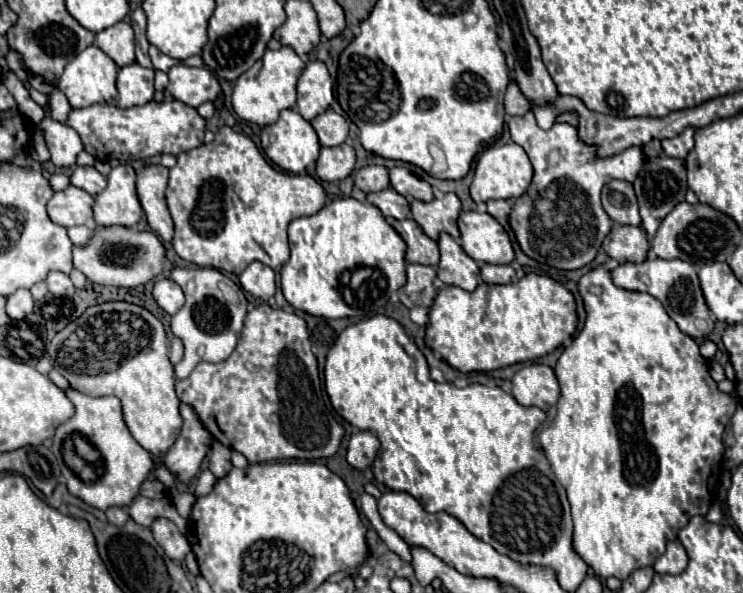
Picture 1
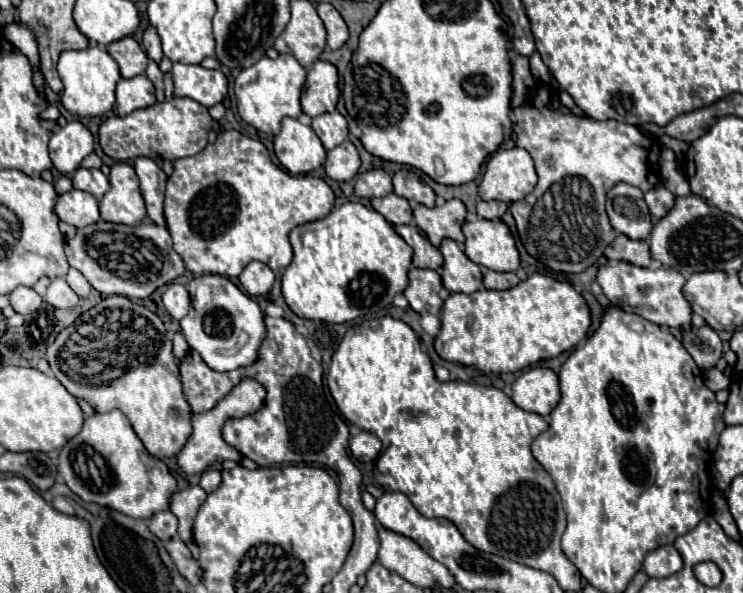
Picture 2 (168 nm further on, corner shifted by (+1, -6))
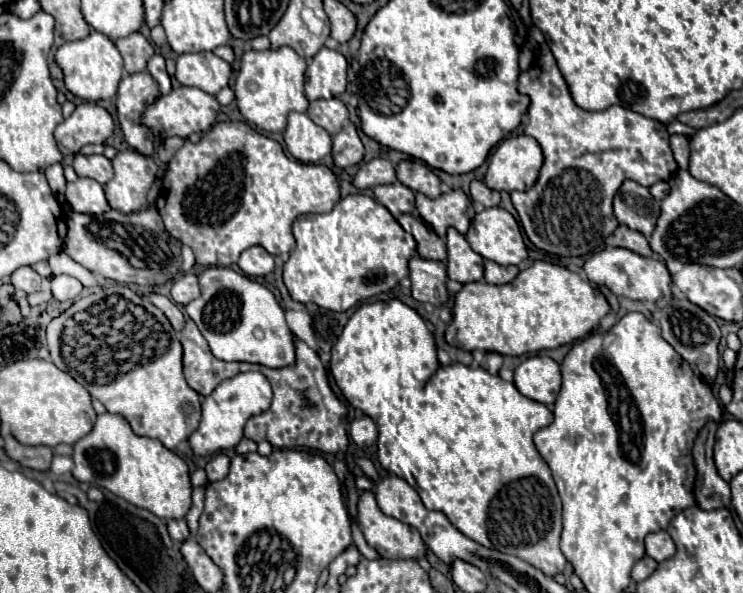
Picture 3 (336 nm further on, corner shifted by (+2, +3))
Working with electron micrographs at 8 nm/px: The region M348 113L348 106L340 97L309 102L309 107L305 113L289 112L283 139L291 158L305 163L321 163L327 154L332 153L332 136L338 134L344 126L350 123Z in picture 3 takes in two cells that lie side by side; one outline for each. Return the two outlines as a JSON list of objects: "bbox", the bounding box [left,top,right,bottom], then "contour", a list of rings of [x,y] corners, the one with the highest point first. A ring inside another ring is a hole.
[{"bbox":[305,97,350,136],"contour":[[[340,97],[309,102],[309,107],[305,113],[312,122],[322,126],[332,136],[338,134],[344,126],[350,123],[348,106]]]},{"bbox":[283,112,332,163],"contour":[[[289,112],[287,118],[287,127],[284,129],[283,139],[287,146],[287,151],[291,158],[305,163],[321,163],[327,154],[332,153],[332,135],[324,130],[322,126],[318,126],[308,118],[306,113]]]}]

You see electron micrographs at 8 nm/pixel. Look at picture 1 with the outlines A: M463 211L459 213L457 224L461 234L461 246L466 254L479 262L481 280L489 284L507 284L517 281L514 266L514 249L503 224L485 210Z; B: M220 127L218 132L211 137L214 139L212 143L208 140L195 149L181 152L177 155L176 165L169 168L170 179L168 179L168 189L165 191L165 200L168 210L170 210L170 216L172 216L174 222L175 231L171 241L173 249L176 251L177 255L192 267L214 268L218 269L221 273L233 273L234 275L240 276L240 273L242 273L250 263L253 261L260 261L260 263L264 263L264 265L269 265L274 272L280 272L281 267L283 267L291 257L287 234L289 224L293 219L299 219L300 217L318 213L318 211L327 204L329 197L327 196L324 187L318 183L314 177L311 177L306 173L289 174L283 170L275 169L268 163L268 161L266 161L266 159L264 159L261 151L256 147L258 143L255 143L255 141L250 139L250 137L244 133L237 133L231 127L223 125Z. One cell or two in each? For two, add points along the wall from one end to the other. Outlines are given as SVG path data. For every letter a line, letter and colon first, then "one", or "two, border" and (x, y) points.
A: two, border (480, 263), (497, 264), (513, 264)
B: one

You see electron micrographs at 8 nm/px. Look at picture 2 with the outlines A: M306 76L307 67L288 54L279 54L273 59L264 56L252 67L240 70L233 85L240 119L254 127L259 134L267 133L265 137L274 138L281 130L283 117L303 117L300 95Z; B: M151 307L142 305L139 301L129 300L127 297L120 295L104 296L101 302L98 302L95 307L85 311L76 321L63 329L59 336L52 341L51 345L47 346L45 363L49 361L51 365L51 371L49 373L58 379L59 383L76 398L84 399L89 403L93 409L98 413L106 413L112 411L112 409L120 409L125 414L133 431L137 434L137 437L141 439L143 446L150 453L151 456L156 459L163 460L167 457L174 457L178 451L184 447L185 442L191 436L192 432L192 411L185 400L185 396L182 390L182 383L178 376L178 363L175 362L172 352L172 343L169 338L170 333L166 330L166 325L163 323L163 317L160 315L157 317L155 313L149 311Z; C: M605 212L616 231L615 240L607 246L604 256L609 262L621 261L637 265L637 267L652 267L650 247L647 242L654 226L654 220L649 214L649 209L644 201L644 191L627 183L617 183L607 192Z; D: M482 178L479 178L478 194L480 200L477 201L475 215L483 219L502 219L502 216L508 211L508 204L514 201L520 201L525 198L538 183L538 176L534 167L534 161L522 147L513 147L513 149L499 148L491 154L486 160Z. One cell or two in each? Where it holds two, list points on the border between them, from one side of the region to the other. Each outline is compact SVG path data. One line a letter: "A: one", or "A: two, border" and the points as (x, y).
A: one
B: one
C: two, border (617, 233), (632, 238), (646, 241)
D: two, border (480, 200), (494, 199), (507, 204)

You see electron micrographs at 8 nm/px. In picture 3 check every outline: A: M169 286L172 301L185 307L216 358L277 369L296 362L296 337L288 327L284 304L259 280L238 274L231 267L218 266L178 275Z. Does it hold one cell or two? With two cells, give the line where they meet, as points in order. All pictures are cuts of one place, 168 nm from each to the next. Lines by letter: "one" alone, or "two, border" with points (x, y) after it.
A: two, border (199, 272), (199, 295), (184, 306)

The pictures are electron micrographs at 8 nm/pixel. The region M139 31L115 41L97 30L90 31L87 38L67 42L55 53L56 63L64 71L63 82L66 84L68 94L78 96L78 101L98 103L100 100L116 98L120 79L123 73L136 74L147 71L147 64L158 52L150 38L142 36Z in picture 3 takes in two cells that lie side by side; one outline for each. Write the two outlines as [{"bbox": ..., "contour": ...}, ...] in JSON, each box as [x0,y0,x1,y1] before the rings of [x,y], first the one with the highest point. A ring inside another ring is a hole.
[{"bbox":[55,30,124,103],"contour":[[[97,30],[90,31],[87,38],[67,42],[55,53],[56,63],[64,71],[63,82],[68,94],[78,96],[78,101],[98,103],[100,100],[116,98],[120,79],[122,79],[124,61],[115,46],[115,41]]]},{"bbox":[115,31,159,74],"contour":[[[139,31],[115,40],[115,46],[120,51],[127,74],[147,71],[146,65],[154,53],[159,51],[150,38],[148,36],[144,38],[143,34],[144,32]]]}]

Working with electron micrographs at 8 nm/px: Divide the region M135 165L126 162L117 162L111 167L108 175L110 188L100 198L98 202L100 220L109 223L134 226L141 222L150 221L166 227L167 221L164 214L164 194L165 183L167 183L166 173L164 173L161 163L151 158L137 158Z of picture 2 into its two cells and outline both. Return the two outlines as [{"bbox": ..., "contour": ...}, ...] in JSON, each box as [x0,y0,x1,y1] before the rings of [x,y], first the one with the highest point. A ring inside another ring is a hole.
[{"bbox":[133,158,168,227],"contour":[[[137,158],[134,160],[133,168],[139,179],[141,195],[146,207],[147,221],[166,227],[164,194],[168,175],[164,173],[161,163],[151,158]]]},{"bbox":[98,162,146,226],"contour":[[[117,162],[108,175],[110,188],[98,202],[100,220],[134,226],[146,221],[140,183],[132,165]]]}]

